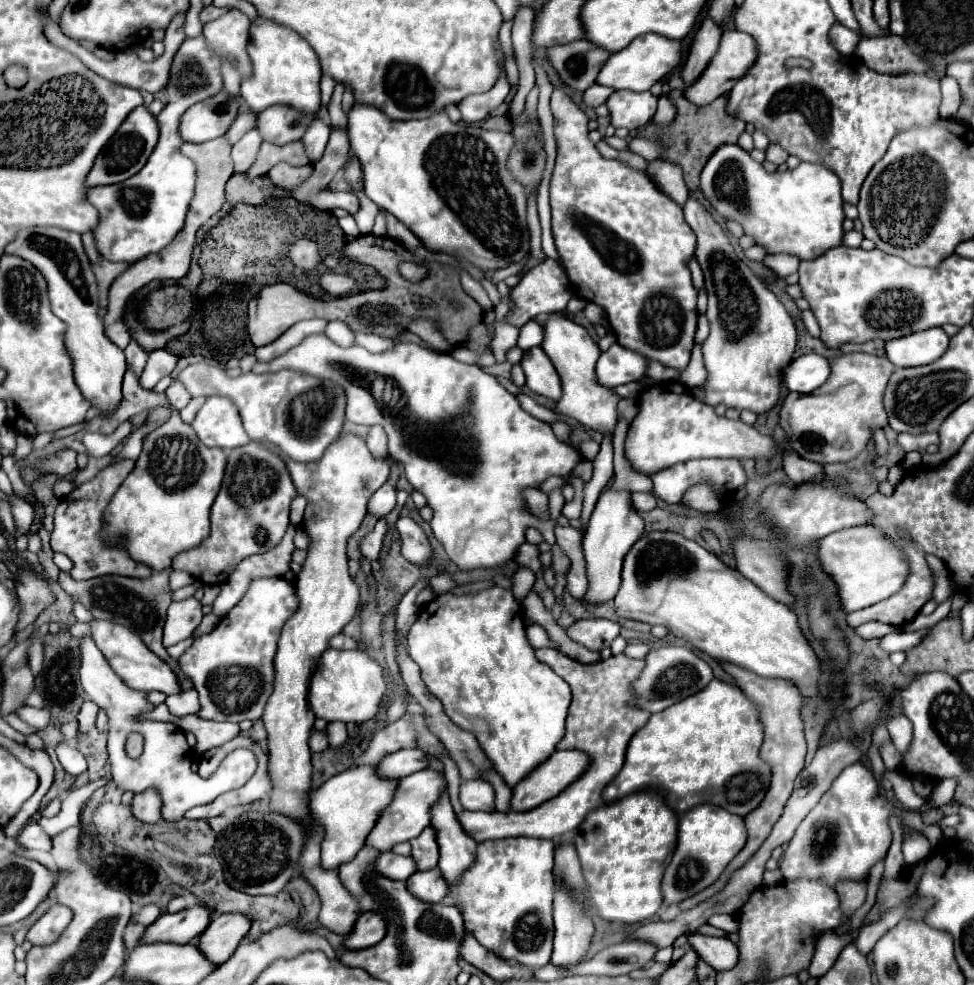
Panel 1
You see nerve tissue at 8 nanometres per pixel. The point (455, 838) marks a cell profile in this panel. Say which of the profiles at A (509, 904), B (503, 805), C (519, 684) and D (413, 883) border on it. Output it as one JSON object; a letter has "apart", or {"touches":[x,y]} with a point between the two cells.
{"A":{"touches":[469,867]},"B":"apart","C":"apart","D":{"touches":[443,875]}}

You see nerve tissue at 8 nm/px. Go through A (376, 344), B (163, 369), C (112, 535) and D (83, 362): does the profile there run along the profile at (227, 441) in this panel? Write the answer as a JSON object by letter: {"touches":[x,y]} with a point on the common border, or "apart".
{"A":"apart","B":"apart","C":{"touches":[204,443]},"D":"apart"}

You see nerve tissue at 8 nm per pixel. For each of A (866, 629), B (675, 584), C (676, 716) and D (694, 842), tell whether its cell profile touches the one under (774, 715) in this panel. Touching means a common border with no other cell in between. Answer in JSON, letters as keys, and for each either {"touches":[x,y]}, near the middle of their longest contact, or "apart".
{"A":"apart","B":{"touches":[764,676]},"C":{"touches":[761,744]},"D":{"touches":[747,836]}}

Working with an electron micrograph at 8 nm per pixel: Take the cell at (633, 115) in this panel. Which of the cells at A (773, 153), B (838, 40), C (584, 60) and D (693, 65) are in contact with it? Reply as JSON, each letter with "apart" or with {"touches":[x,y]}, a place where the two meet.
{"A":"apart","B":"apart","C":"apart","D":"apart"}

